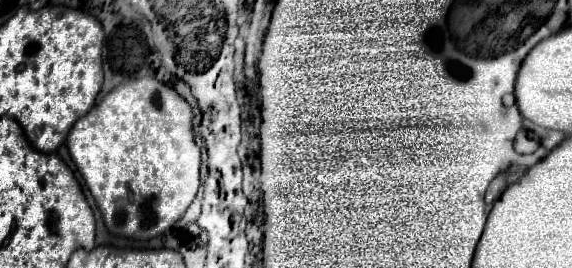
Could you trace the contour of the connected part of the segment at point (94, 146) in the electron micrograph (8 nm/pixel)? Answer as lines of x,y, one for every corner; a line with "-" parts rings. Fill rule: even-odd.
135,77
109,91
99,105
73,125
67,147
111,235
133,239
157,237
183,217
197,195
201,151
193,137
193,111
183,97
157,79

